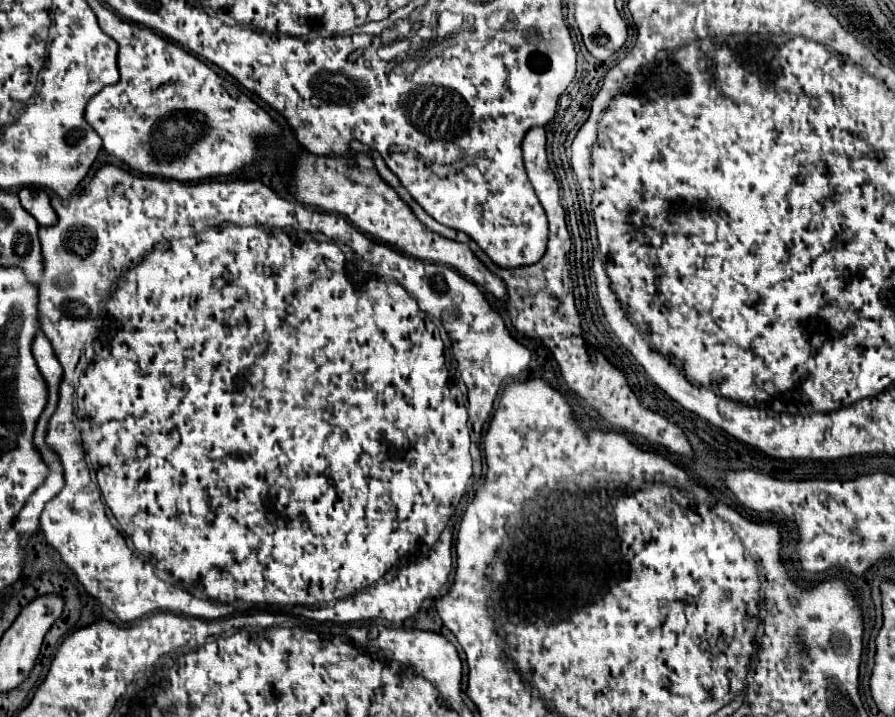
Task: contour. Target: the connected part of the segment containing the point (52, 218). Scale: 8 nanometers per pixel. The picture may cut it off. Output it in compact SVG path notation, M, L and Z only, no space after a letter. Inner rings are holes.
M23 187L19 191L19 199L21 199L23 209L27 213L31 213L41 227L49 227L49 225L57 223L57 215L55 215L53 207L49 205L49 195L43 189Z

